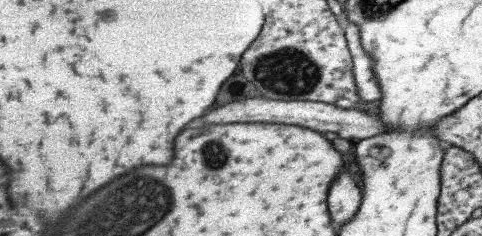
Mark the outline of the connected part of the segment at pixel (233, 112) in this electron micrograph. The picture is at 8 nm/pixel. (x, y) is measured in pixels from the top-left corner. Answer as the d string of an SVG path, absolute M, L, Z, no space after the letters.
M252 97L252 99L226 103L218 109L210 109L210 113L206 111L206 115L202 115L200 119L206 121L206 123L254 123L254 121L258 121L258 123L300 125L300 127L308 127L308 129L314 129L314 131L320 131L320 133L330 131L330 133L336 133L338 137L347 140L353 138L354 141L374 137L385 129L385 125L379 120L377 114L369 115L353 107L342 109L324 102L272 101L272 99L262 99L262 97Z

